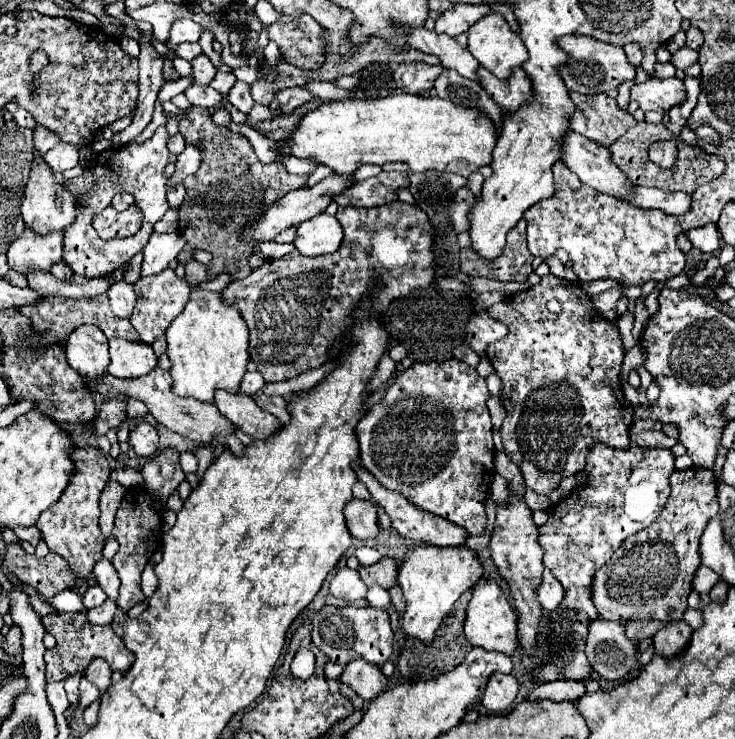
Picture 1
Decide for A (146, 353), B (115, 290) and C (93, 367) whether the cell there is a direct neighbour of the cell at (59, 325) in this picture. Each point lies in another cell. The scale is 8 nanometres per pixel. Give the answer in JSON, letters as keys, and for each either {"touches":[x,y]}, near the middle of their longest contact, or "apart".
{"A":{"touches":[124,338]},"B":{"touches":[113,311]},"C":{"touches":[88,324]}}

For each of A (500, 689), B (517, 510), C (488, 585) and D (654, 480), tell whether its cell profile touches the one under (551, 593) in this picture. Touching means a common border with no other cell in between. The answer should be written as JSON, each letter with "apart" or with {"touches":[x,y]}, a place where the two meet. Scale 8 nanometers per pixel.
{"A":"apart","B":{"touches":[535,592]},"C":"apart","D":{"touches":[561,587]}}

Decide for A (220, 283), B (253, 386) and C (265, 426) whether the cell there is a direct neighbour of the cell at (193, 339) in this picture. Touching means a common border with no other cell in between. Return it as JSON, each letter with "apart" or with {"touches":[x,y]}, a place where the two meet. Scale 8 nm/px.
{"A":{"touches":[209,290]},"B":{"touches":[241,380]},"C":{"touches":[223,389]}}

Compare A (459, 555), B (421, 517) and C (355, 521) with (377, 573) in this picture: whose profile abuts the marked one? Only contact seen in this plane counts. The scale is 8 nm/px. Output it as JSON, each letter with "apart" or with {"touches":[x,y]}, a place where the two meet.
{"A":{"touches":[397,574]},"B":"apart","C":"apart"}

